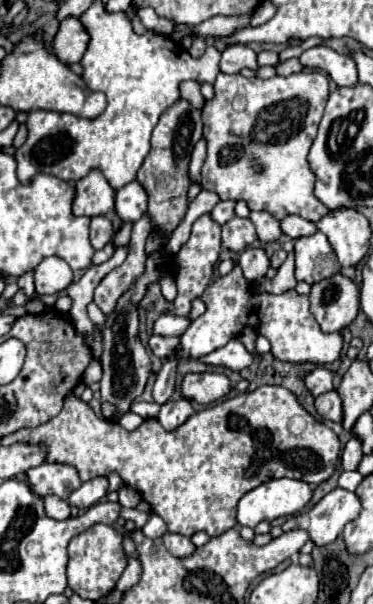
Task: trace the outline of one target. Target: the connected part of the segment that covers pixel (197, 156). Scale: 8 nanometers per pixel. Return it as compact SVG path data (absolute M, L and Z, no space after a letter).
M201 138L201 140L195 144L193 154L191 154L191 166L189 166L189 174L191 174L191 180L193 180L193 182L199 182L199 172L201 172L201 166L203 166L205 154L207 154L207 148L205 148L205 140Z

